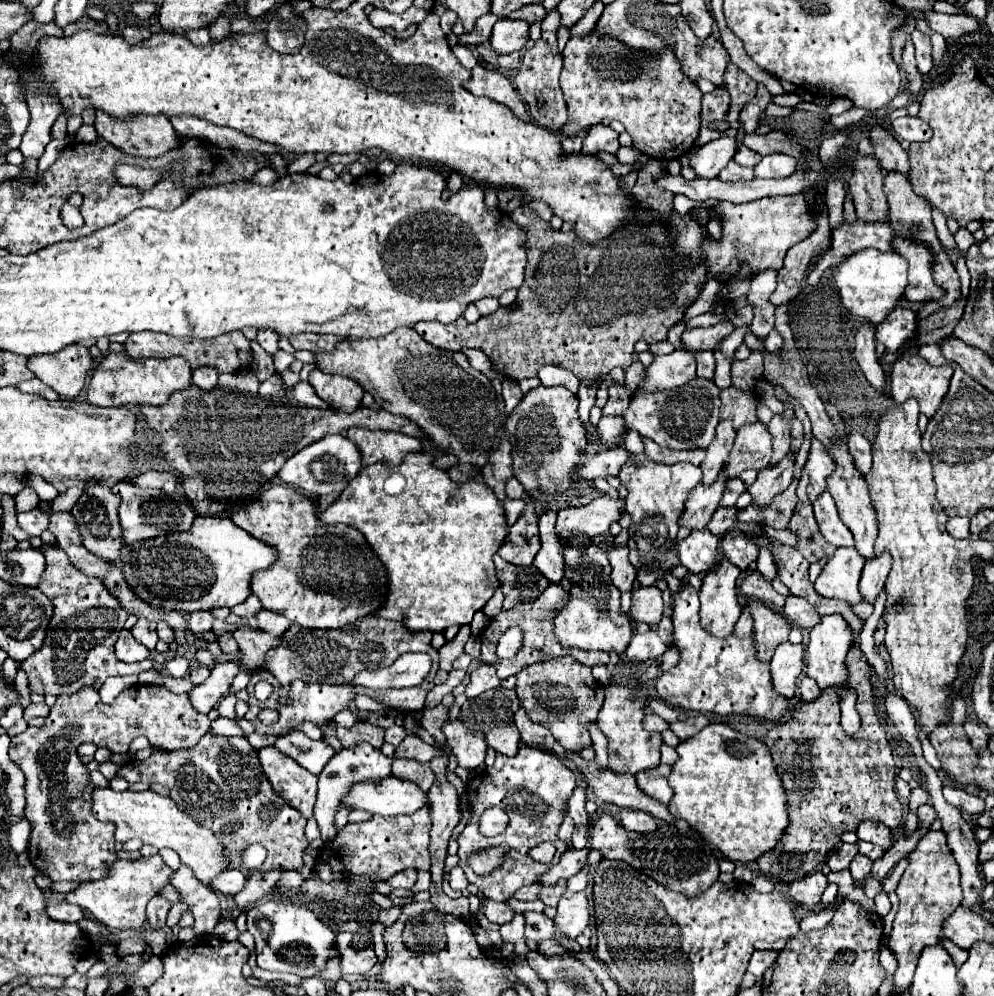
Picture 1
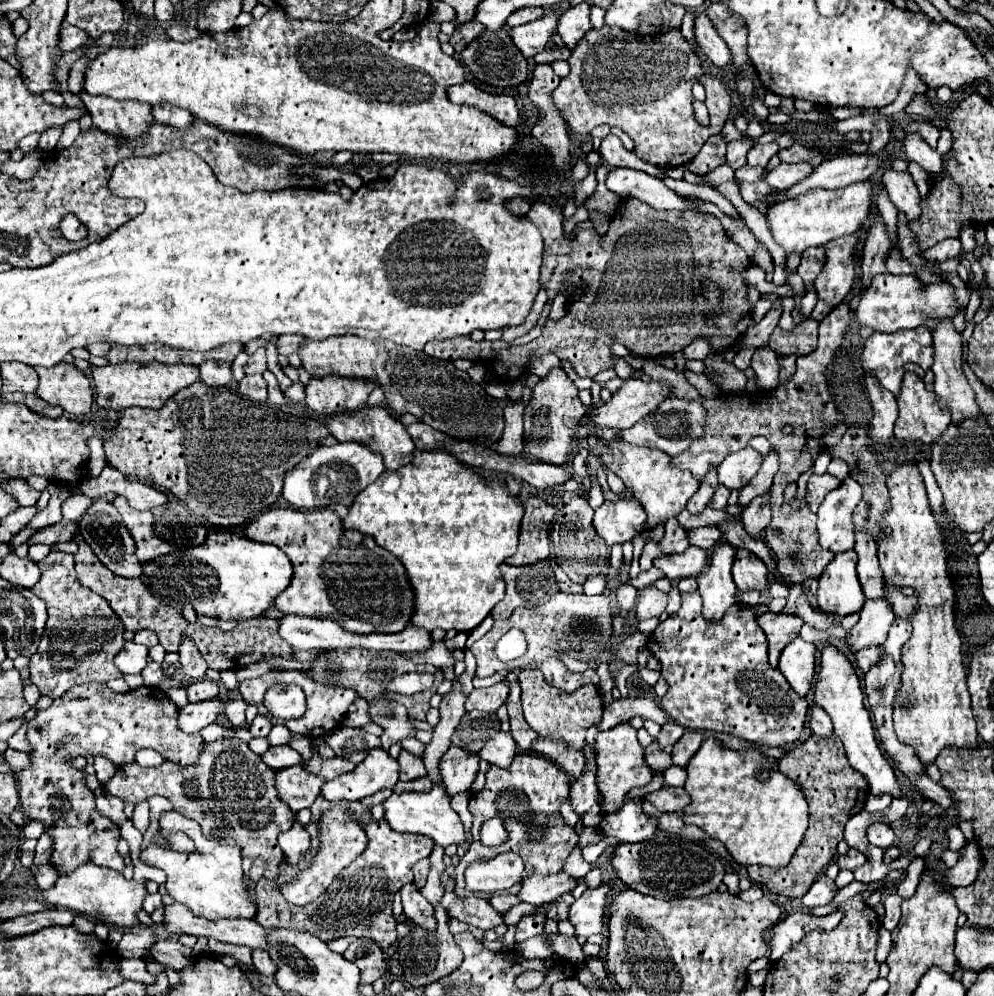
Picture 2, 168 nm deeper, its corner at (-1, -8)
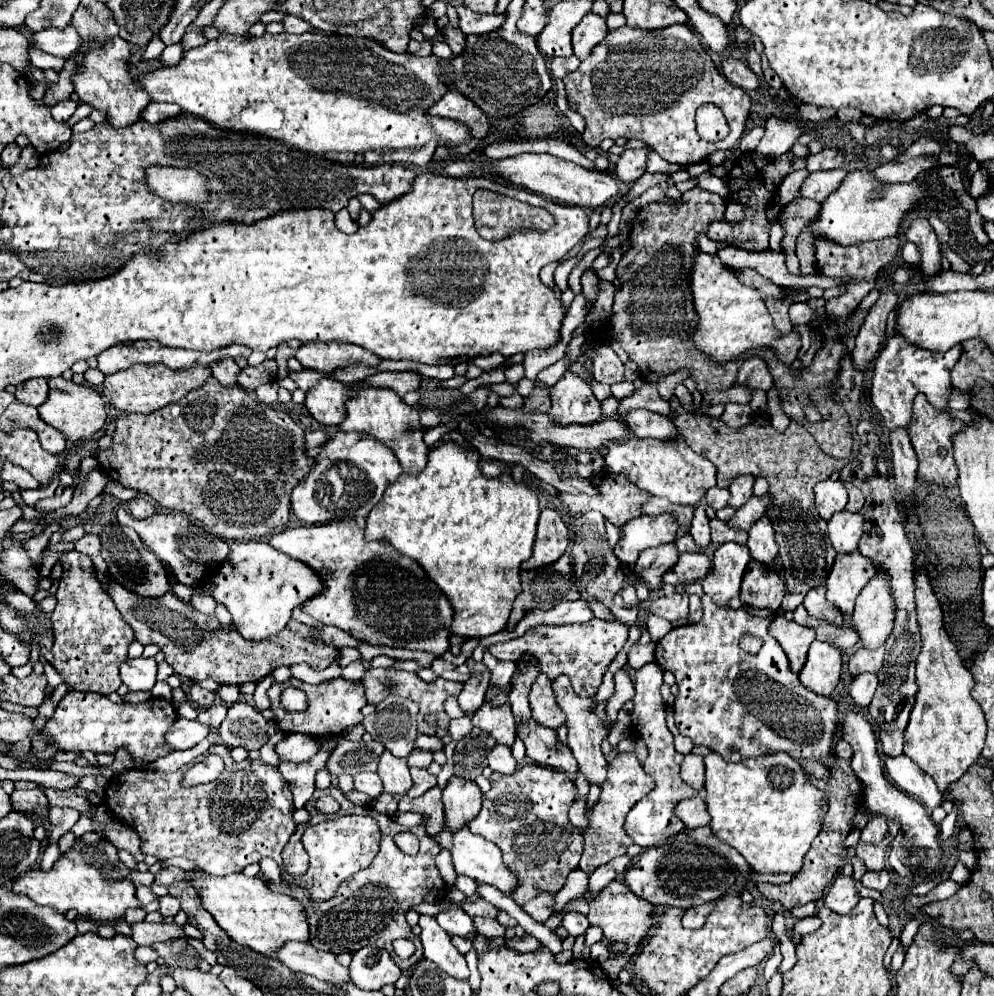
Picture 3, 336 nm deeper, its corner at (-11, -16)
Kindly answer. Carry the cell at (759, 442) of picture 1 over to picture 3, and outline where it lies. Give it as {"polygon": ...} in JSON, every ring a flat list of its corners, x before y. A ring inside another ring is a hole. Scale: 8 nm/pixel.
{"polygon":[[739,476,733,480,733,484,729,486,729,492,731,492,731,498,727,502,727,506,731,508,741,508,751,496,753,496,753,482,755,478,753,476]]}

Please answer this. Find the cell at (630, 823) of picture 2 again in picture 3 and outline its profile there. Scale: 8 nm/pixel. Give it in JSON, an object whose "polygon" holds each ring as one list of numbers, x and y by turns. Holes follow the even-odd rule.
{"polygon":[[655,662,645,664,643,668,639,668,635,672,635,696,631,698,631,702,633,702,631,730,647,746,649,756,645,758,643,768,655,780,655,788,631,808,631,812,627,814,627,820,625,820,625,832,641,848,659,846,667,838,679,834,685,828,685,824,675,816,675,806,679,804,679,800,697,796,697,790,693,790,689,784,685,784,679,776,679,764,675,762,673,734,669,732,669,728,665,724,665,702,659,694,661,684,663,684,663,670]]}

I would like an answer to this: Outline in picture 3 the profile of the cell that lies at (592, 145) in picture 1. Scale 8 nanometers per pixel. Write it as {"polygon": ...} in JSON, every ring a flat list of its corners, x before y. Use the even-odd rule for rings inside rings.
{"polygon":[[639,148,639,150,625,150,621,154,619,164,615,166,615,174,623,180,623,182,635,182,637,178,643,176,645,168,647,168,647,148]]}

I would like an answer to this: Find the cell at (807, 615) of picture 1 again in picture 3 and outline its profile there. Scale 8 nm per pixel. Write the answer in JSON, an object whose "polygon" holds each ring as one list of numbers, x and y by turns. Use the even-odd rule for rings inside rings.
{"polygon":[[825,586,811,588,805,596,803,606,815,618,821,618,821,620,827,620,827,622,833,622,839,626,843,624,843,614,839,612,839,608,833,608,833,604,827,602,827,598,825,598]]}

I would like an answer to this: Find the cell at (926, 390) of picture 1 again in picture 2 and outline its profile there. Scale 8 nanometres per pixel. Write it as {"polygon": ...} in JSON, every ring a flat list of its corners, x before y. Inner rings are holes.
{"polygon":[[905,372,903,386,897,396,897,404,899,404,899,418,895,422,895,436,897,438,933,444,951,422,949,412,941,412,941,404,937,404,937,396,933,396,933,392,927,390,923,378,917,376,915,372]]}

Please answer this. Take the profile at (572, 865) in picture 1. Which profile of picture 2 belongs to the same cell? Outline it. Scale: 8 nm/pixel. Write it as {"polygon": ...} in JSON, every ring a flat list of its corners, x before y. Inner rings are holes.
{"polygon":[[567,872,549,874,549,876,533,874,523,880,523,888,517,896,521,898,521,902,541,906,541,904,557,900,565,892,571,892,573,884,575,884,575,878,569,876]]}

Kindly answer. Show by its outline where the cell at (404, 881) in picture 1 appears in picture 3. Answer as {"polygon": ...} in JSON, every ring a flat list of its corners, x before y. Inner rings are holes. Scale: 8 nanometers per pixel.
{"polygon":[[421,914,419,918,421,926,421,942,425,948,425,958,443,968,449,976,457,980,467,980,469,978,469,968,465,962,465,956,457,952,457,948,451,944,449,934,437,924,433,916]]}

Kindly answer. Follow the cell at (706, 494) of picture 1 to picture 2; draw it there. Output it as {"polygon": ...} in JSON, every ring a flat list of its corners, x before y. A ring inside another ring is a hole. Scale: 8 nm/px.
{"polygon":[[667,520,665,524,665,536,659,542,659,548,663,554,677,554,677,552,685,552,685,548,689,548,689,530,683,528,679,524,679,520]]}

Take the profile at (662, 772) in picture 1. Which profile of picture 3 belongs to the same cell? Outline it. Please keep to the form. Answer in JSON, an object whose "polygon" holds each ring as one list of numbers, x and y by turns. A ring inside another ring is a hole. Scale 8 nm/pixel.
{"polygon":[[701,798,681,800,675,808,675,814,685,822,685,828,689,828,689,830,709,826,709,822,711,822,711,816,709,816,705,802]]}

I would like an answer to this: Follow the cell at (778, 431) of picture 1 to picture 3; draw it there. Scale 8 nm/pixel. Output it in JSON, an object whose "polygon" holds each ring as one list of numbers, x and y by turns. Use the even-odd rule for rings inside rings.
{"polygon":[[753,496,753,498,749,498,749,502,745,506,741,506,733,514,733,518,727,524,731,524,731,528,741,528,747,532,751,528,751,524,755,524,765,514,765,506,767,506,767,496,761,496,761,498]]}

